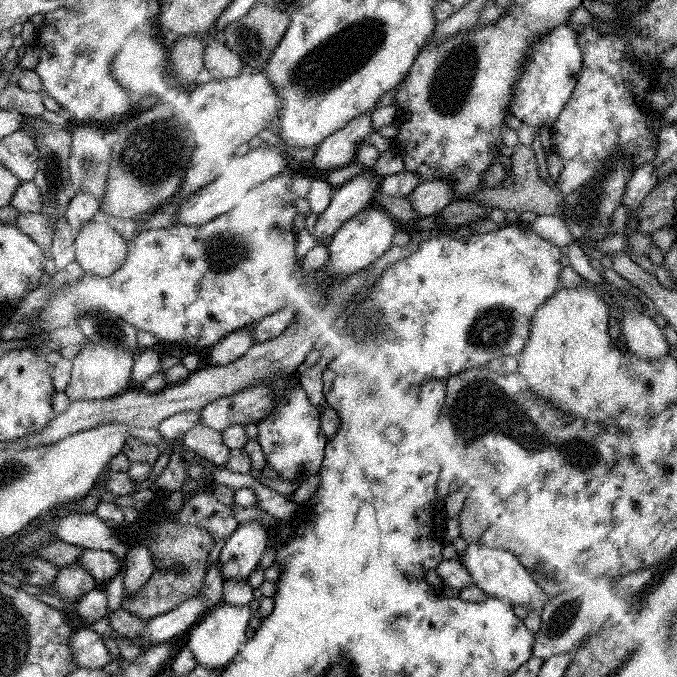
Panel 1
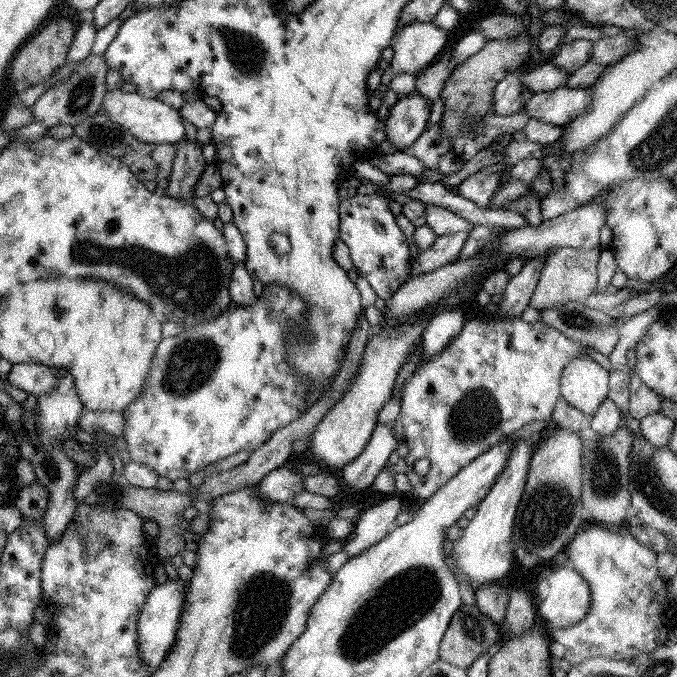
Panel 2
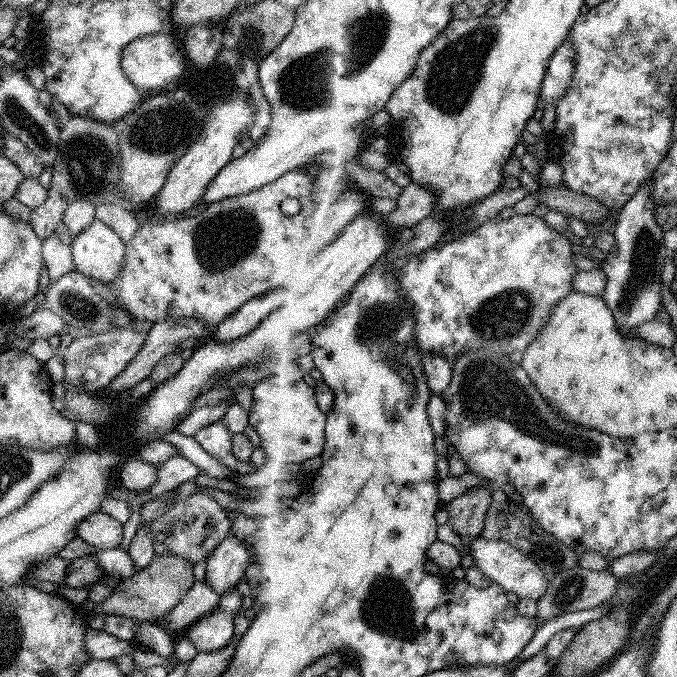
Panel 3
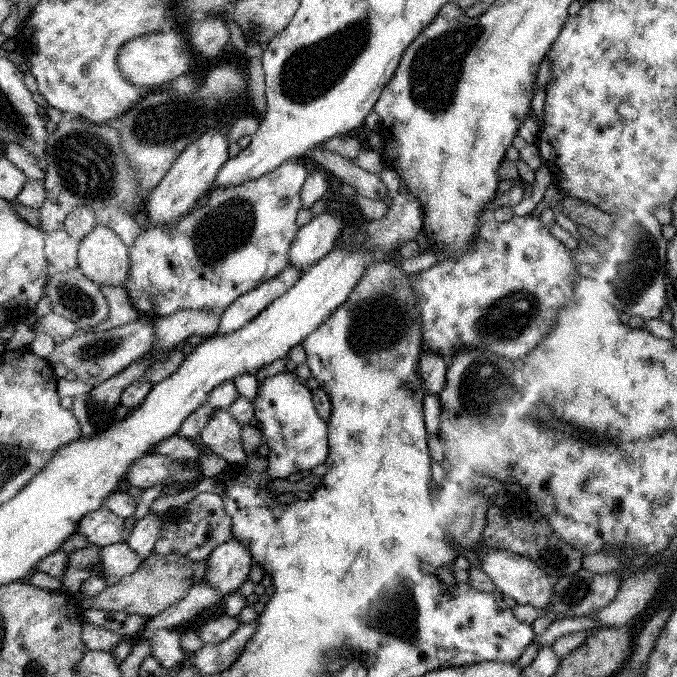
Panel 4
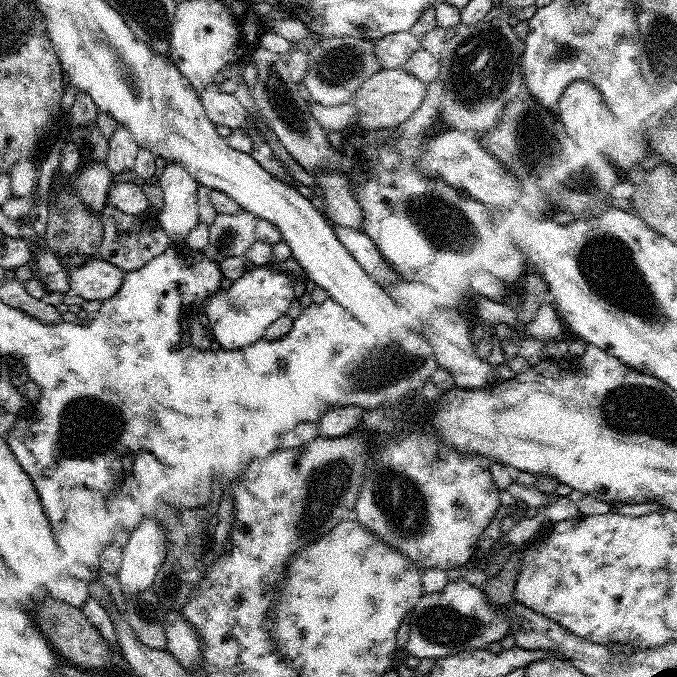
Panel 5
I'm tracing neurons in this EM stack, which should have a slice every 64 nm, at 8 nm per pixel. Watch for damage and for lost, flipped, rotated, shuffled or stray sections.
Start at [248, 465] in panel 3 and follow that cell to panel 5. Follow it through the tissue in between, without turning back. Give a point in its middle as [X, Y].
[233, 236]

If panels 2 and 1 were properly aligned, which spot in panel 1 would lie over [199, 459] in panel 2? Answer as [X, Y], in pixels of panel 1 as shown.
[495, 236]

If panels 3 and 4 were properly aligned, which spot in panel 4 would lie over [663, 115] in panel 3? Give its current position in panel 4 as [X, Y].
[656, 122]

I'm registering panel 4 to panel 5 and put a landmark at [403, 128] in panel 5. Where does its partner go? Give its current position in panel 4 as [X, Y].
[136, 251]

